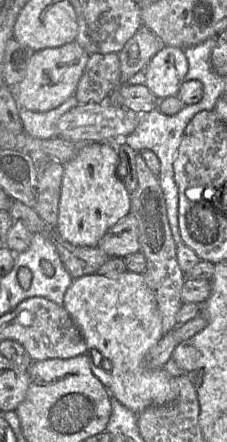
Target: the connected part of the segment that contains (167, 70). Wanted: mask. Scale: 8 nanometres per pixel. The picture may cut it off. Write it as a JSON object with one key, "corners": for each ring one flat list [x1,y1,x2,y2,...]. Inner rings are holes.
{"corners":[[165,46,146,65,145,86,159,99,176,96,189,69,184,50]]}

